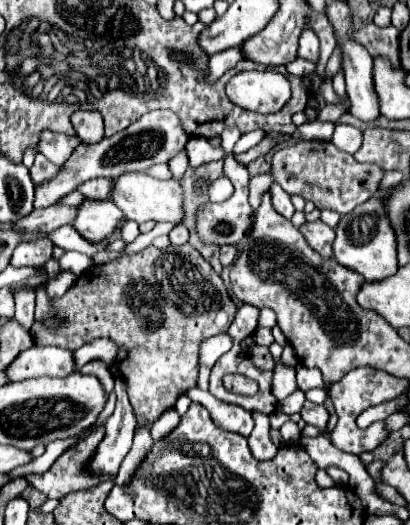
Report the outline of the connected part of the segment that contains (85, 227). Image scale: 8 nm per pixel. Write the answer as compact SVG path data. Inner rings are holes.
M84 200L78 206L72 226L90 242L98 242L114 232L120 218L124 218L124 214L112 200Z

